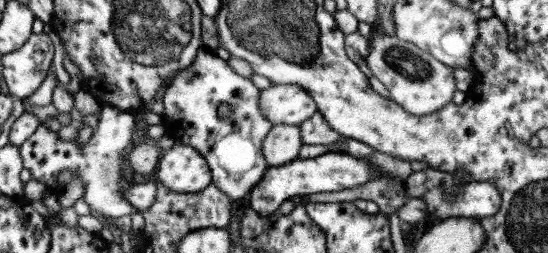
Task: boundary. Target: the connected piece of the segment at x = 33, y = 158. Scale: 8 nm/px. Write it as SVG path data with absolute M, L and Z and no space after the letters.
M105 105L100 110L99 120L97 122L97 125L95 126L95 129L92 130L91 138L89 138L89 140L85 143L80 142L77 139L77 142L81 143L81 147L77 147L77 145L75 145L75 141L61 141L61 139L58 139L57 133L53 133L52 131L47 129L45 123L40 123L40 125L22 142L22 144L18 146L19 156L22 160L23 167L31 174L31 180L36 180L43 183L43 185L46 186L47 189L60 191L60 189L62 189L63 186L69 184L71 180L81 180L81 184L83 184L83 197L81 199L87 204L87 206L89 206L90 210L100 212L107 218L119 218L121 216L125 216L126 214L135 214L135 212L138 211L133 209L129 205L129 203L127 203L127 201L123 199L123 192L119 192L119 190L121 190L119 182L125 179L123 177L123 162L127 161L125 150L127 150L127 148L129 148L129 144L131 144L131 133L133 132L134 124L135 114Z

